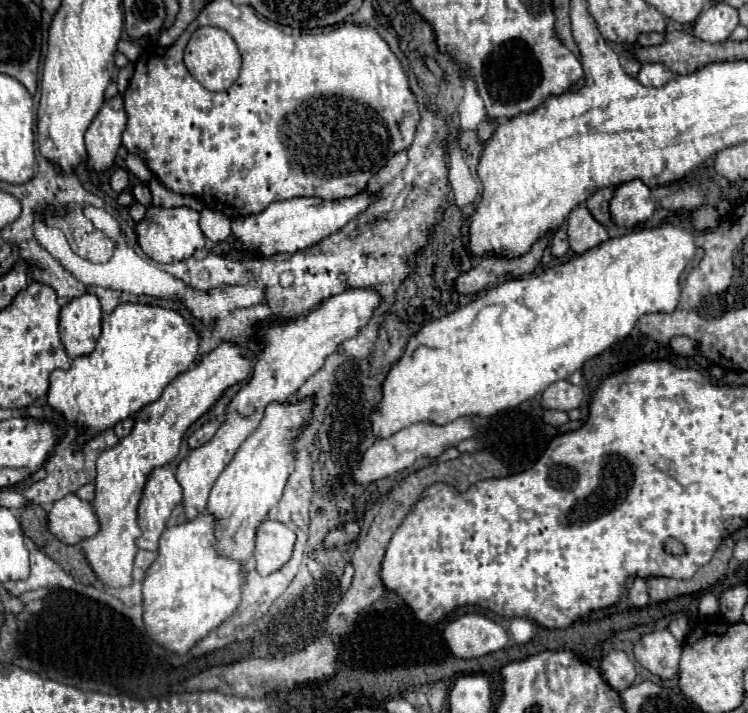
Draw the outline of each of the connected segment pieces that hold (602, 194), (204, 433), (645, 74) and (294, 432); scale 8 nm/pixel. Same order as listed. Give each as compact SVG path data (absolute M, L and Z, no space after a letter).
M614 186L610 188L600 188L598 192L594 192L594 196L588 198L588 208L592 212L592 216L606 228L612 226L612 218L610 218L610 212L608 212L608 204L610 204L610 198L614 194Z
M216 420L206 422L206 424L204 424L202 428L198 428L194 434L190 434L190 438L188 438L188 446L190 446L190 448L198 448L198 446L206 444L206 442L214 436L214 432L218 430L218 426L220 426L220 422L216 422Z
M646 62L642 64L640 72L638 72L638 82L644 84L644 86L654 86L654 88L660 88L664 86L666 82L670 82L676 74L670 72L664 64L652 64L652 62Z
M312 398L294 404L270 404L258 430L244 440L210 492L206 512L214 516L216 550L220 556L240 562L242 574L246 574L246 562L254 554L256 528L266 518L268 510L280 500L282 488L294 468L292 442L300 434L302 424L312 420L312 404Z

